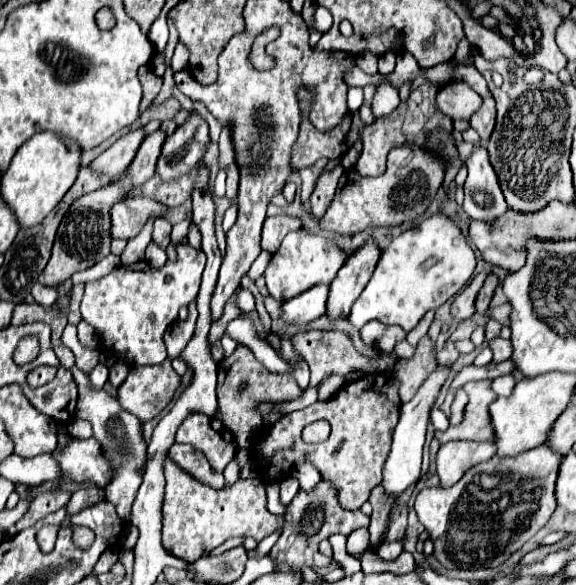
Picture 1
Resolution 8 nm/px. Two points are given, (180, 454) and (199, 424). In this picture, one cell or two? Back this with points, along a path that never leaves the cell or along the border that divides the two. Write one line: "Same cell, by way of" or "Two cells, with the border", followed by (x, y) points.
Two cells, with the border (174, 443), (192, 445), (195, 449), (202, 451), (207, 456), (209, 463), (212, 465), (212, 468), (216, 472), (223, 472)

